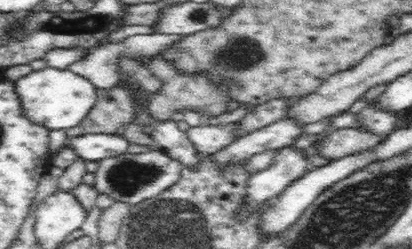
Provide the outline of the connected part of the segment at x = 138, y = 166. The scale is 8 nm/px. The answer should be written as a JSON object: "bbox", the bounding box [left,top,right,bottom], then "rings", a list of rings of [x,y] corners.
{"bbox":[94,150,181,205],"rings":[[[161,150],[146,153],[120,154],[113,158],[101,159],[94,172],[94,187],[98,194],[106,194],[114,201],[135,205],[157,195],[161,195],[180,176],[181,164],[168,157]]]}

